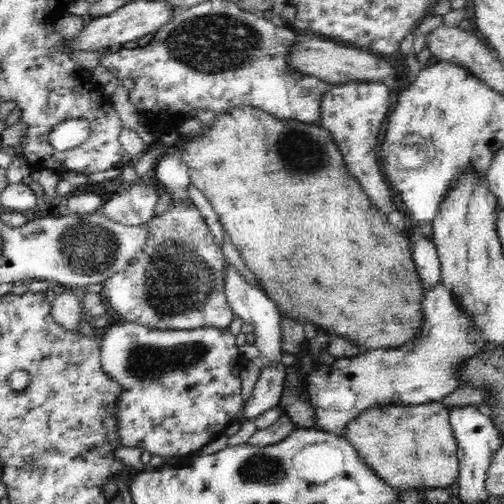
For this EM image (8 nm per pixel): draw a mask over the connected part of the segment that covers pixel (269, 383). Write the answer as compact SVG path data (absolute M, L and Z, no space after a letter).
M284 364L262 369L251 396L243 406L243 416L240 419L243 417L252 418L254 421L260 414L278 405L280 398L282 398L282 392L284 392L286 378L287 368Z

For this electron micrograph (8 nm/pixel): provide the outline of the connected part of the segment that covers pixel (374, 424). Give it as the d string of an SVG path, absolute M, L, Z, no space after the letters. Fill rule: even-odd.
M442 401L414 406L370 407L348 425L344 439L354 446L364 464L392 488L424 491L428 488L455 488L460 471L458 442L449 421L449 410Z

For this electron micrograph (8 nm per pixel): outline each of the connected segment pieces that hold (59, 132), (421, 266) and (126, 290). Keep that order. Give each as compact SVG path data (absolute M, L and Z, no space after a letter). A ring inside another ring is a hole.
M68 119L55 126L48 136L50 144L60 152L78 148L90 136L90 123L84 119Z
M417 235L418 239L414 242L413 249L413 261L418 264L417 272L418 276L422 276L424 280L424 286L426 290L432 288L434 285L441 281L441 260L437 253L437 245L433 241L432 237Z
M185 199L179 201L178 204L170 204L166 210L156 217L152 216L150 220L143 225L143 232L145 232L146 236L143 238L142 252L140 252L134 260L130 260L130 264L128 264L126 268L119 269L118 272L114 272L114 274L107 277L106 280L102 280L98 288L99 291L104 293L104 297L106 297L105 302L108 307L115 310L122 321L140 324L154 330L190 331L196 328L228 328L234 318L236 318L233 310L230 309L229 300L225 294L225 272L228 262L221 251L221 247L214 240L214 235L210 233L206 221L204 221L204 217L202 217L202 214L195 205L189 204L189 201Z

